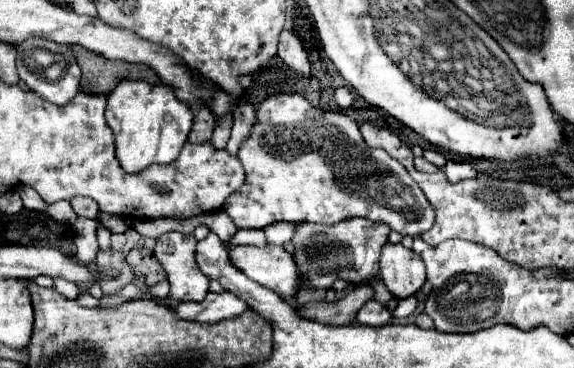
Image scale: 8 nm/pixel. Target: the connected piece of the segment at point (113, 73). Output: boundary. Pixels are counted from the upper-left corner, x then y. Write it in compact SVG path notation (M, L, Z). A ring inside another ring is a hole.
M70 45L80 69L80 91L108 95L118 81L122 79L144 79L148 83L158 83L158 75L142 65L142 63L126 63L126 61L110 61L94 51L88 51L80 45Z

